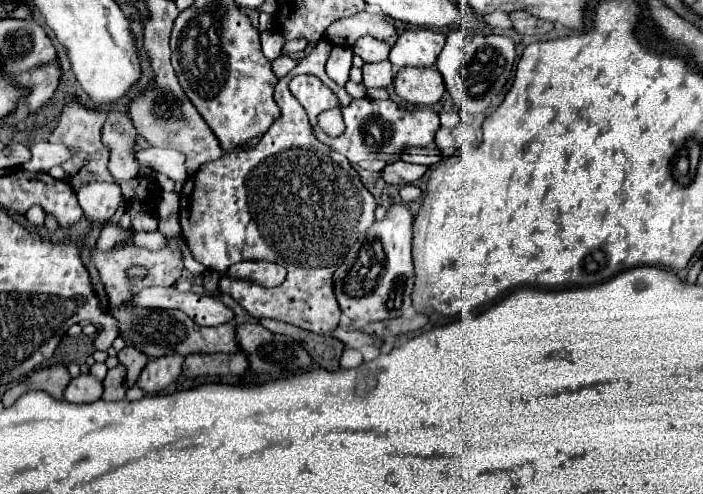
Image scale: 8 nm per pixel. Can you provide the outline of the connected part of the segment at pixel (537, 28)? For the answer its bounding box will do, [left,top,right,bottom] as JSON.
[510,11,554,37]

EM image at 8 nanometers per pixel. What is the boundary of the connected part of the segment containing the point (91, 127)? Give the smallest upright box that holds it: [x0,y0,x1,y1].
[50,93,114,183]

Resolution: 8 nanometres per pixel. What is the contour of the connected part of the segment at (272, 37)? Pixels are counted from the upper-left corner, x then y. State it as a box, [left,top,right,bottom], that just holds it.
[260,31,286,61]

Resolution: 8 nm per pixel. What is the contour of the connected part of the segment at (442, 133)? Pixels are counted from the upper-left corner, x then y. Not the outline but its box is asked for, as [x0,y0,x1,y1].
[434,123,462,155]

